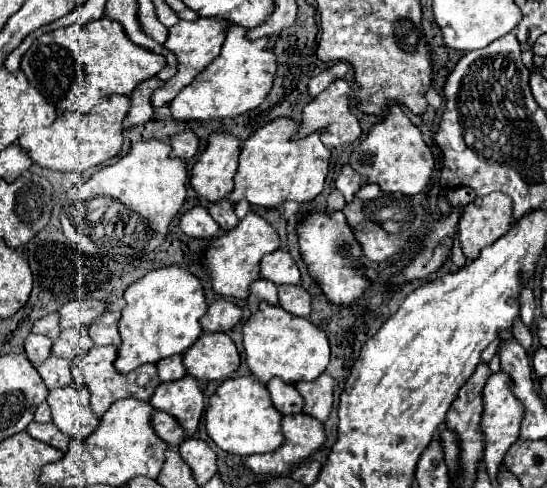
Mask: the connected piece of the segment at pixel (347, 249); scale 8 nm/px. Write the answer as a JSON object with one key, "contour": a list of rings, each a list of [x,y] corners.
{"contour":[[[317,211],[307,217],[303,217],[297,225],[299,231],[299,247],[305,265],[309,267],[311,277],[323,287],[325,295],[343,307],[349,307],[357,297],[363,295],[367,289],[367,279],[363,271],[357,267],[365,257],[361,253],[361,245],[355,241],[353,231],[341,211],[333,213],[333,217],[327,217],[325,213]]]}

